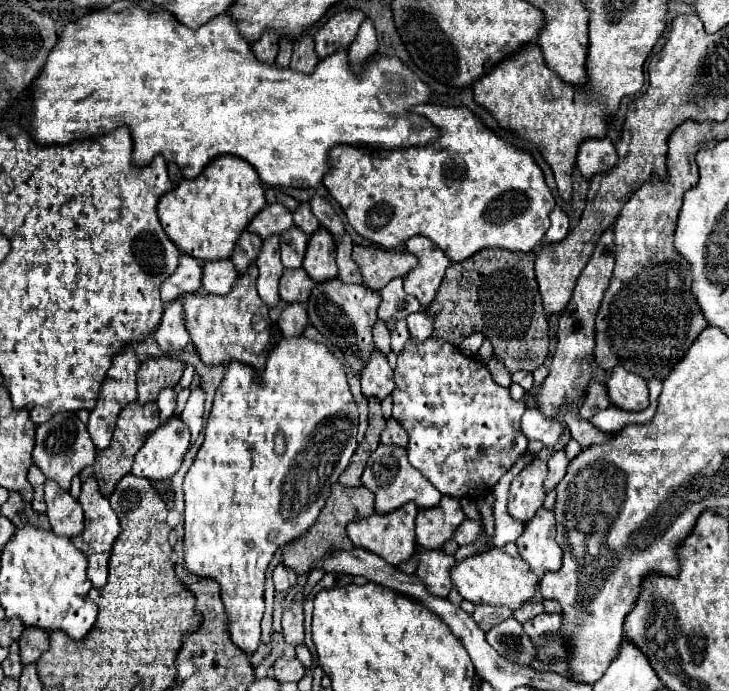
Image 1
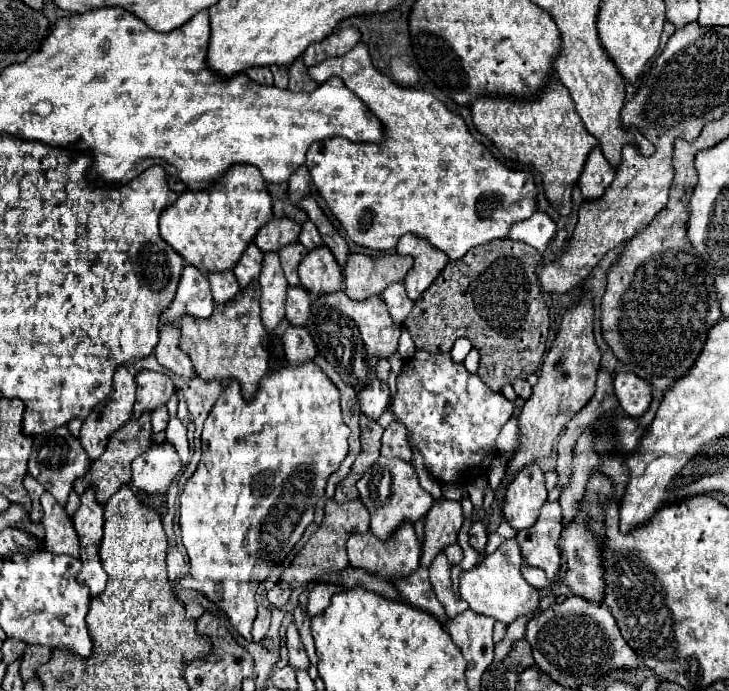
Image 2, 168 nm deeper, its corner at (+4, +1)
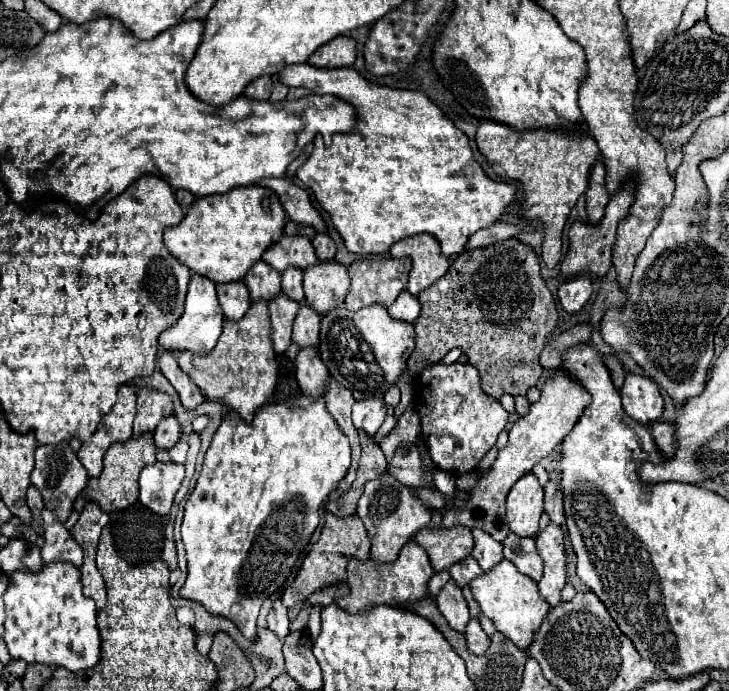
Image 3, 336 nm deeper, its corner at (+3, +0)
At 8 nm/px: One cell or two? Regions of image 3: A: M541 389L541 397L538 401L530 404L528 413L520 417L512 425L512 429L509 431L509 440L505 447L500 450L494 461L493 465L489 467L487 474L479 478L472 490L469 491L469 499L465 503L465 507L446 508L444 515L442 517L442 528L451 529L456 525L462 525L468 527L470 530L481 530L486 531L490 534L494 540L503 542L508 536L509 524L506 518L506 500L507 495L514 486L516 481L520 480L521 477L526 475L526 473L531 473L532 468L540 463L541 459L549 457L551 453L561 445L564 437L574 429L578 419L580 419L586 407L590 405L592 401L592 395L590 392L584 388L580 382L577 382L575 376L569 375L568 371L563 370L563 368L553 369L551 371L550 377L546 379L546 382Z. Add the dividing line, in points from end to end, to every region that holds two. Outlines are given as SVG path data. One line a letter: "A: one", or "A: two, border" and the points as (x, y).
A: one

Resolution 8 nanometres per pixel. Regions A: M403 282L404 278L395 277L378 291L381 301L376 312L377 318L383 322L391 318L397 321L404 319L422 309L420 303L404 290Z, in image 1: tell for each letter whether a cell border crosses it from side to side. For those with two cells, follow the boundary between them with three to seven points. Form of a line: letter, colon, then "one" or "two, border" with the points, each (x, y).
A: one

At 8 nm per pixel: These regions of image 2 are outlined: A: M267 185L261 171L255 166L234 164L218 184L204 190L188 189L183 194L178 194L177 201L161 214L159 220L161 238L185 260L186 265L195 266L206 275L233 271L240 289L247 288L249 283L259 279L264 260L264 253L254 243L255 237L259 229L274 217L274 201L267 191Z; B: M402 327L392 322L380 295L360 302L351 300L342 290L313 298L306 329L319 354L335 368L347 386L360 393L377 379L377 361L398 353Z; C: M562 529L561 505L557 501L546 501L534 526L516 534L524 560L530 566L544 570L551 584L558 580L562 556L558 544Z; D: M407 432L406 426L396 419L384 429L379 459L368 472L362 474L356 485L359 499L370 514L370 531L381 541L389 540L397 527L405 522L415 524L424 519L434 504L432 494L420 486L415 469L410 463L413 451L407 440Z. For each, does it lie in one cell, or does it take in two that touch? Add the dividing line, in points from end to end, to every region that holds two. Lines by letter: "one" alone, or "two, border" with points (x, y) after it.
A: two, border (254, 243), (251, 243), (244, 250), (231, 270)
B: one
C: one
D: two, border (380, 455), (398, 457), (409, 462)

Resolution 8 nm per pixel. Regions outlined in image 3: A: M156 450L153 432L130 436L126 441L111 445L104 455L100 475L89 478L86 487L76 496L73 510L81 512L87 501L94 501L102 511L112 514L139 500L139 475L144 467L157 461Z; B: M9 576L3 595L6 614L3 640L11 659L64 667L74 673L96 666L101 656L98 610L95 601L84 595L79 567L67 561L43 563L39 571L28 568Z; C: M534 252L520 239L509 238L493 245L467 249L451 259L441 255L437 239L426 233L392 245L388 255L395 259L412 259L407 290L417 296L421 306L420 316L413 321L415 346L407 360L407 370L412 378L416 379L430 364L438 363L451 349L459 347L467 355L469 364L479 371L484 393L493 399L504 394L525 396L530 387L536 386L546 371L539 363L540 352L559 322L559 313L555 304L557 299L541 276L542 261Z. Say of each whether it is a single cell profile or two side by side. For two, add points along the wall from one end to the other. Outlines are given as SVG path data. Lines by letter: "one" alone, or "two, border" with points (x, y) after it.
A: one
B: one
C: two, border (452, 259), (444, 274), (430, 286), (424, 288), (417, 296)

